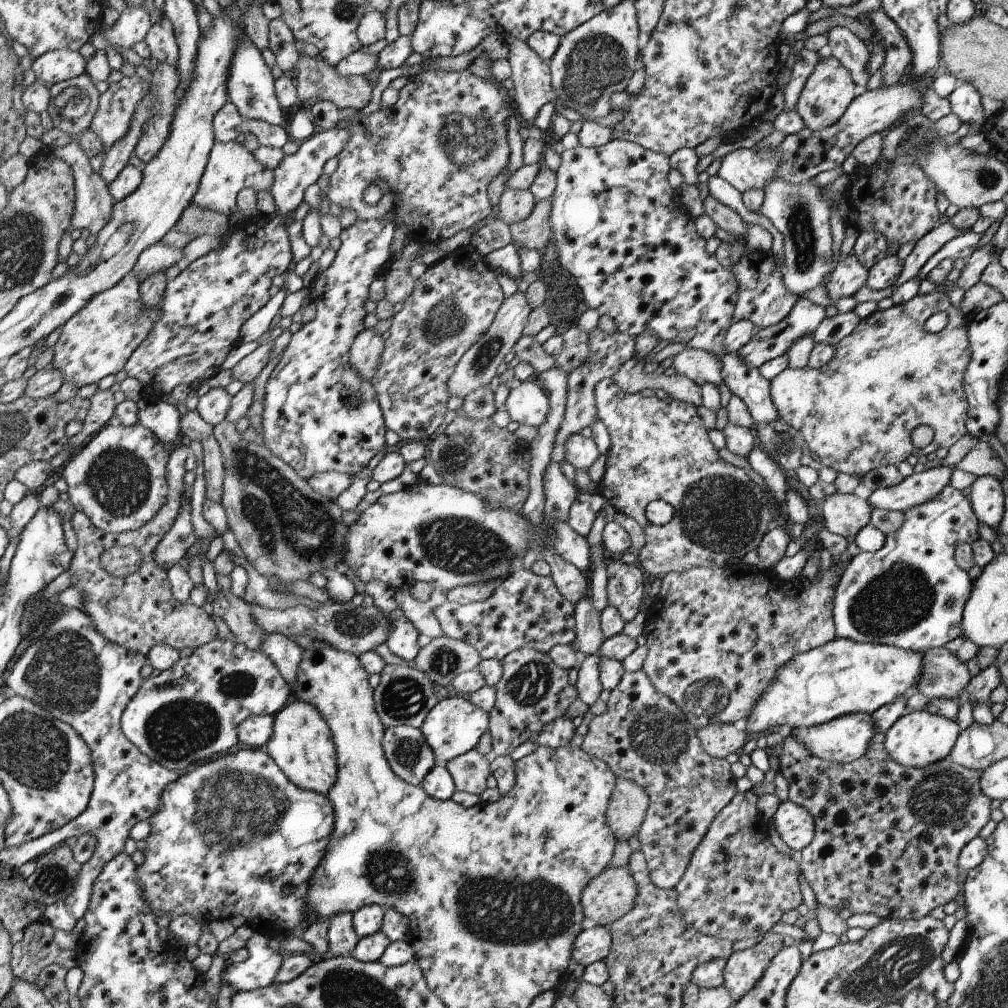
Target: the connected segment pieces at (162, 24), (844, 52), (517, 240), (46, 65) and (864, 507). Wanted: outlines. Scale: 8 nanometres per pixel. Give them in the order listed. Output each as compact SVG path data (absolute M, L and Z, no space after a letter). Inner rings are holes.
M163 15L159 22L152 25L144 41L151 48L151 56L159 63L177 66L179 43L175 35L175 27L168 17Z
M835 26L826 34L832 56L839 59L855 79L855 96L866 92L866 84L871 77L867 71L870 45L854 35L848 28Z
M540 199L535 202L531 216L522 222L509 225L512 243L516 248L544 248L552 237L550 222L552 199Z
M54 49L36 57L31 69L36 80L51 86L84 75L86 64L79 51Z
M834 493L820 504L822 518L830 532L844 538L854 538L870 524L871 514L876 510L866 499L852 494Z

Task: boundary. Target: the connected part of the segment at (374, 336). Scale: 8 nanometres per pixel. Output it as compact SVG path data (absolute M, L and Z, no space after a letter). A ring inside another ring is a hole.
M364 329L351 346L351 365L369 381L375 375L385 349L385 340L371 329Z

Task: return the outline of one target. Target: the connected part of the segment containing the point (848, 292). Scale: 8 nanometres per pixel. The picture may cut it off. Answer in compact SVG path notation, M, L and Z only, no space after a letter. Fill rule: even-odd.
M854 254L840 261L826 284L828 298L834 304L840 298L854 296L867 284L870 270Z

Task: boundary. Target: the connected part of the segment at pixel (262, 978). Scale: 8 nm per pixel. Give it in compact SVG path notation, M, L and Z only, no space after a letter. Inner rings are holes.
M254 933L245 947L249 957L243 963L228 962L224 980L238 992L271 985L286 954L260 933Z

